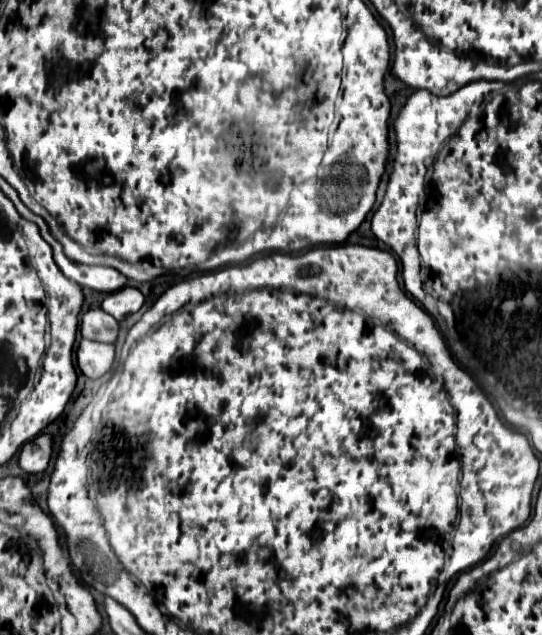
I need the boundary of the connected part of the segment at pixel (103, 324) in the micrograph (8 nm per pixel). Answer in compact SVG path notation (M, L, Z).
M94 308L84 314L80 332L88 340L114 344L118 338L118 322L116 322L116 318L106 314L102 308Z

